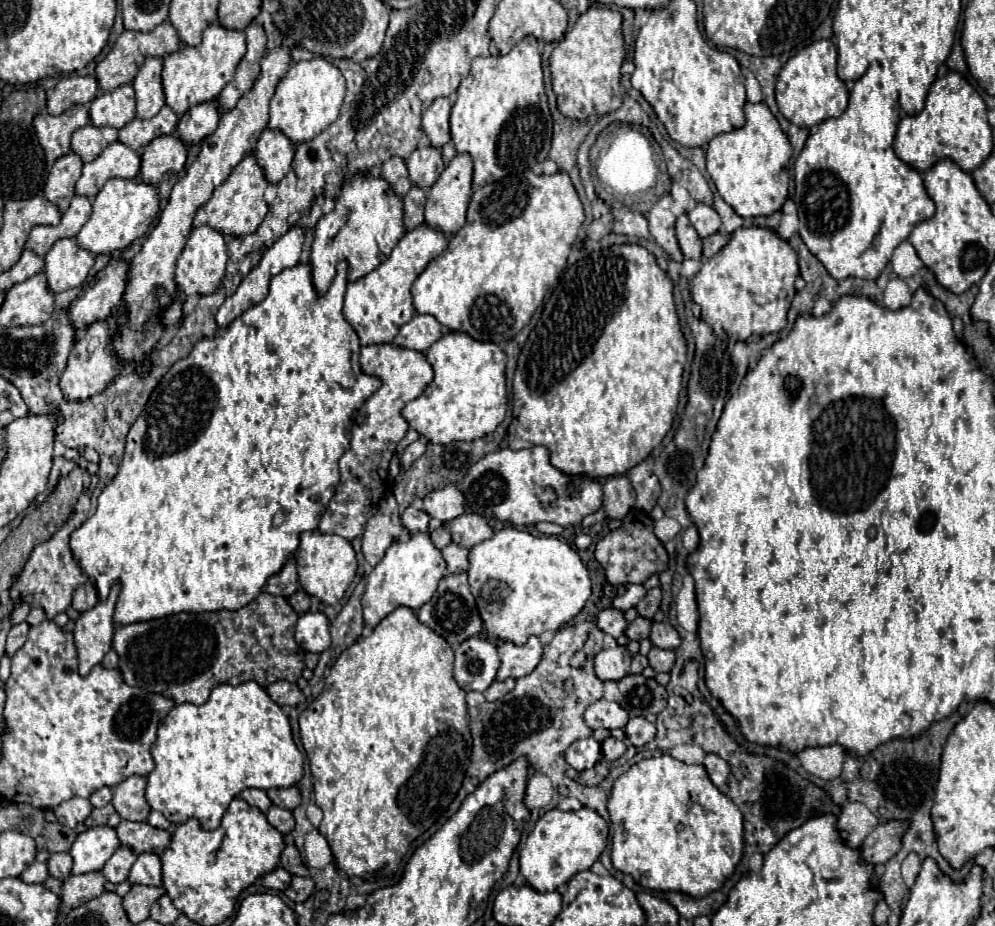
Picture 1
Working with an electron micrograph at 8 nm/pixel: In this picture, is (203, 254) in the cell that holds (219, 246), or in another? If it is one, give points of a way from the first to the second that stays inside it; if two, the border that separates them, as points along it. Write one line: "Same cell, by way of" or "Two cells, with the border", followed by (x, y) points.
Same cell, by way of (206, 250)

